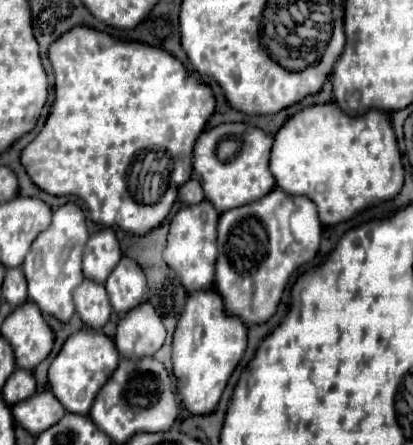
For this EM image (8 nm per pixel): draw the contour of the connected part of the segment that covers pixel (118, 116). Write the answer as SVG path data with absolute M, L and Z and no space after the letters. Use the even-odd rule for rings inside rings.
M89 26L71 28L65 36L55 40L49 46L49 60L55 74L55 102L41 132L21 152L21 162L27 174L49 194L79 196L87 204L93 222L101 226L119 226L137 236L147 234L167 218L177 196L177 186L191 178L193 144L215 110L211 86L193 82L181 60L163 48L153 48L145 42L115 40ZM147 148L163 148L169 152L173 170L169 188L165 188L165 194L157 196L157 202L137 204L137 200L129 200L129 192L125 192L125 164L129 164L137 152Z

